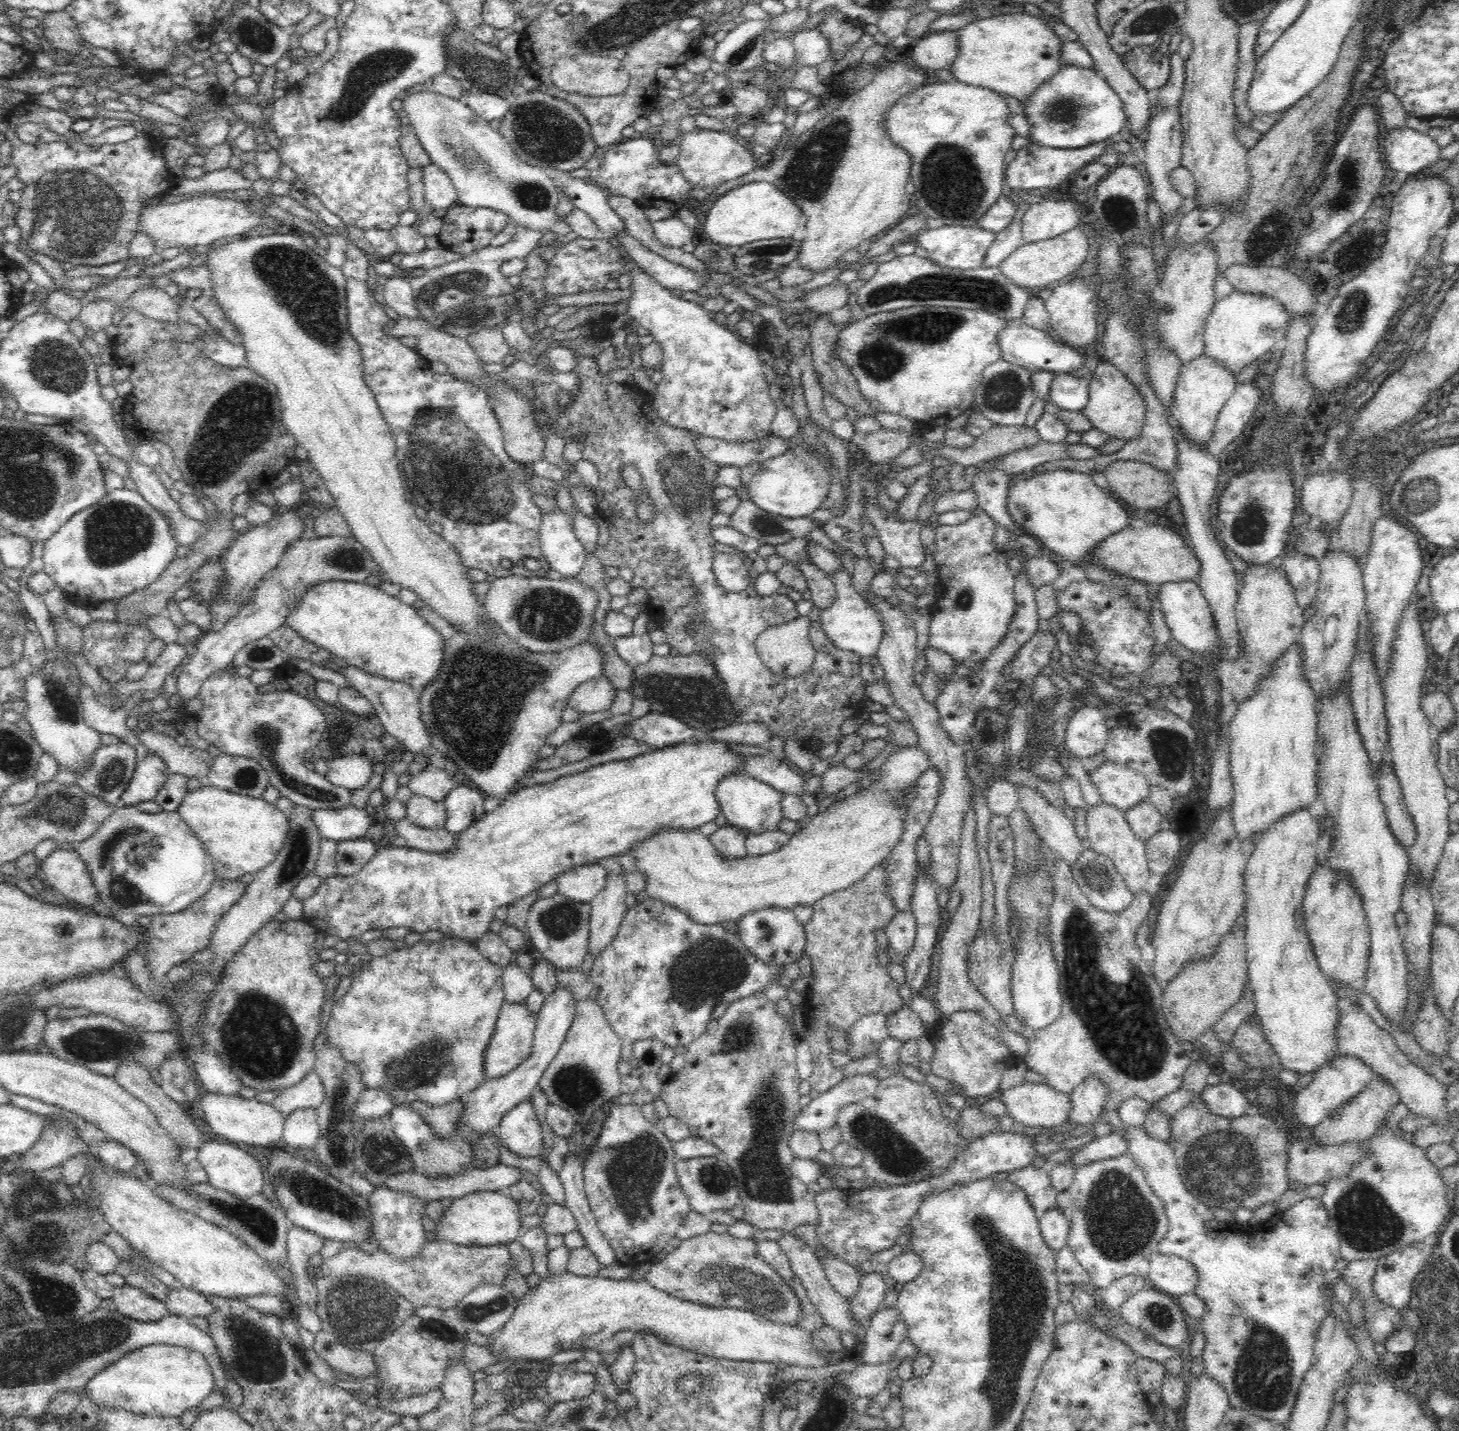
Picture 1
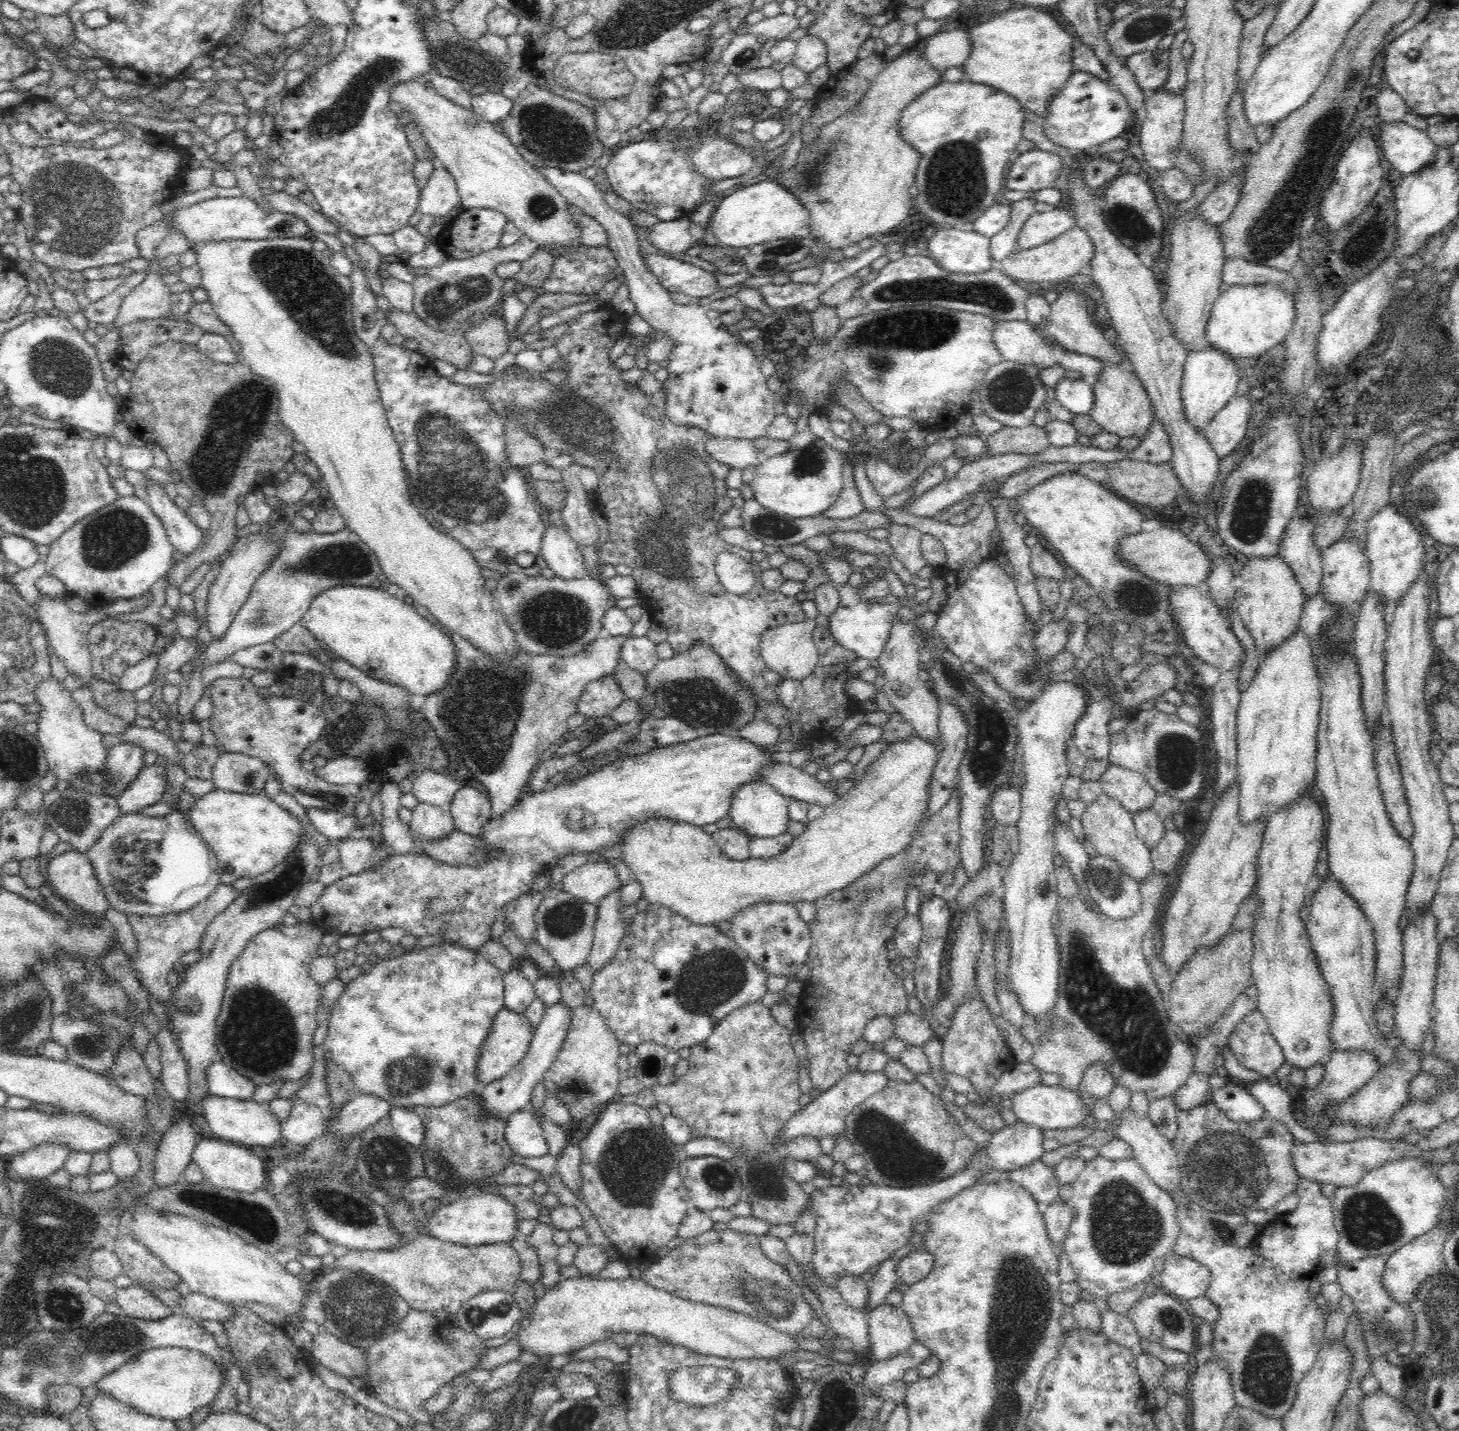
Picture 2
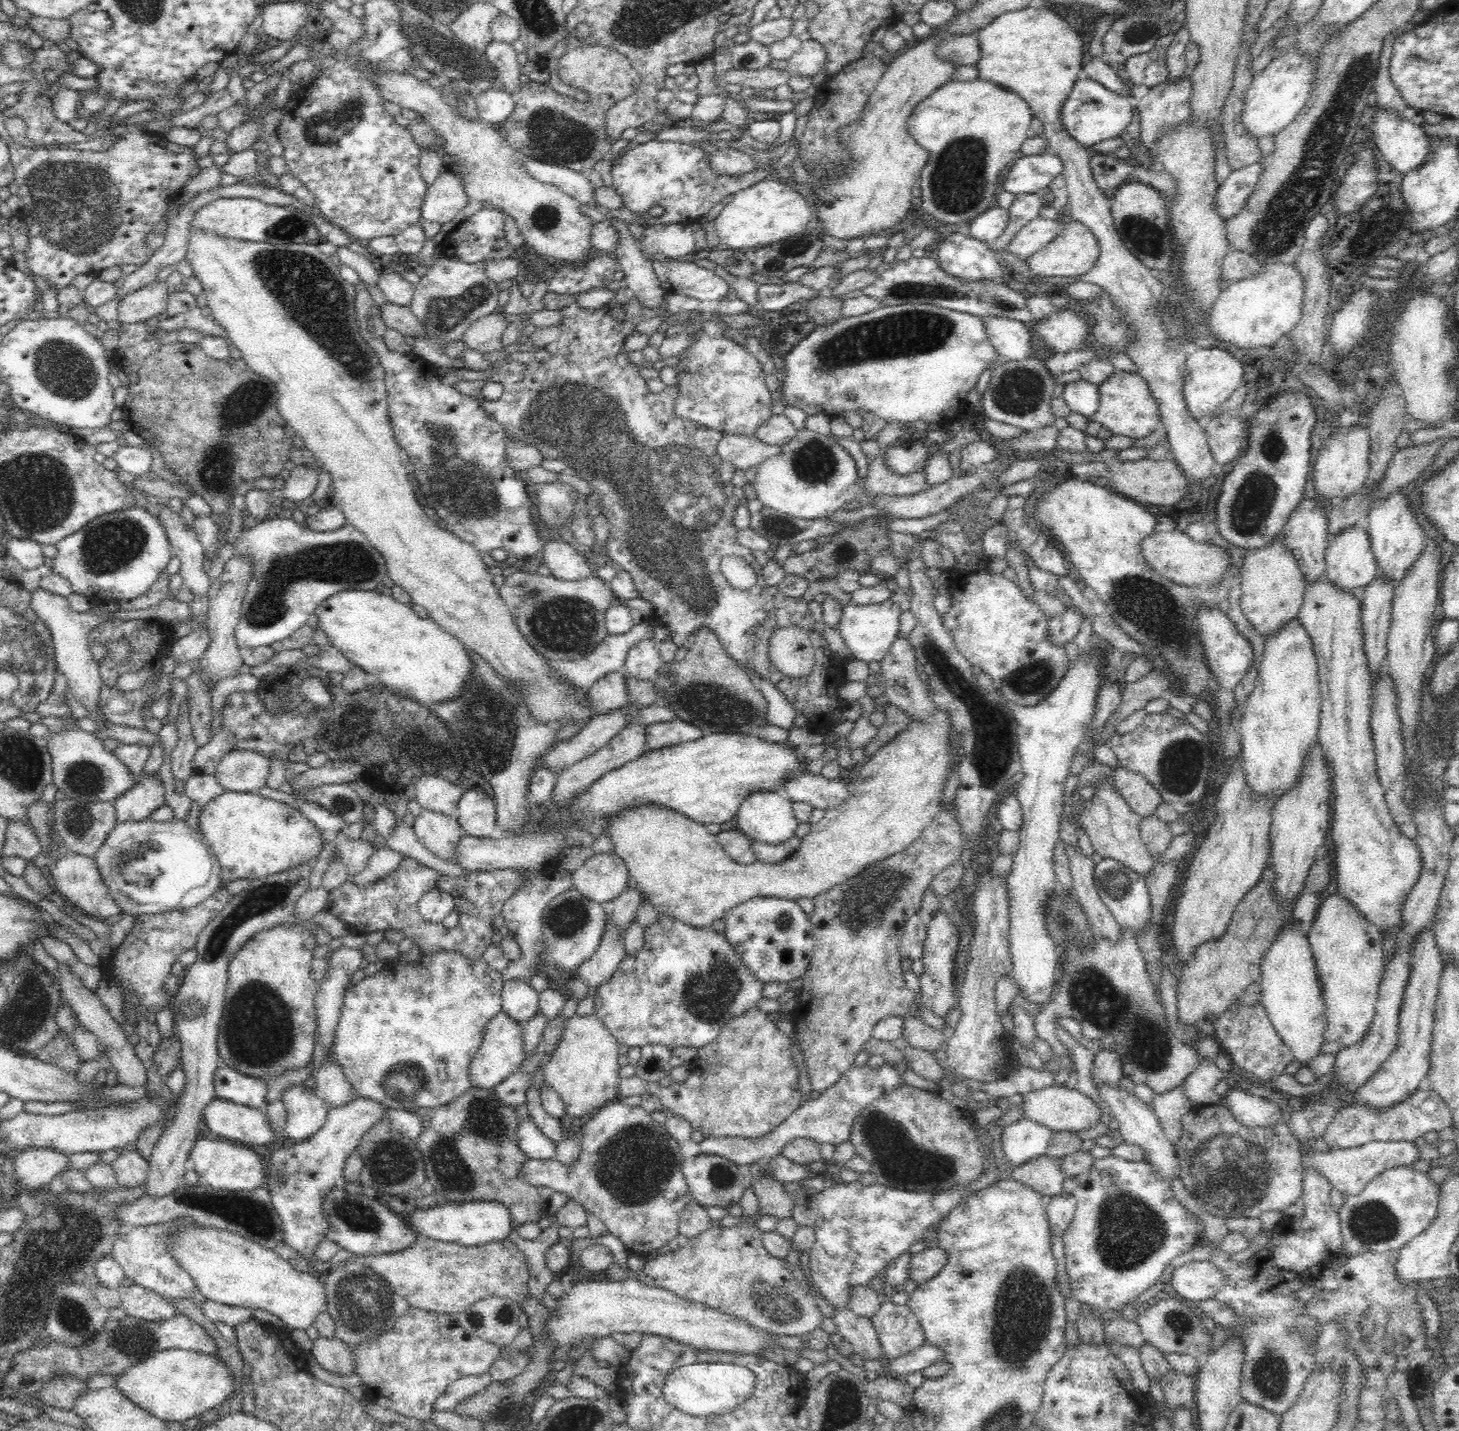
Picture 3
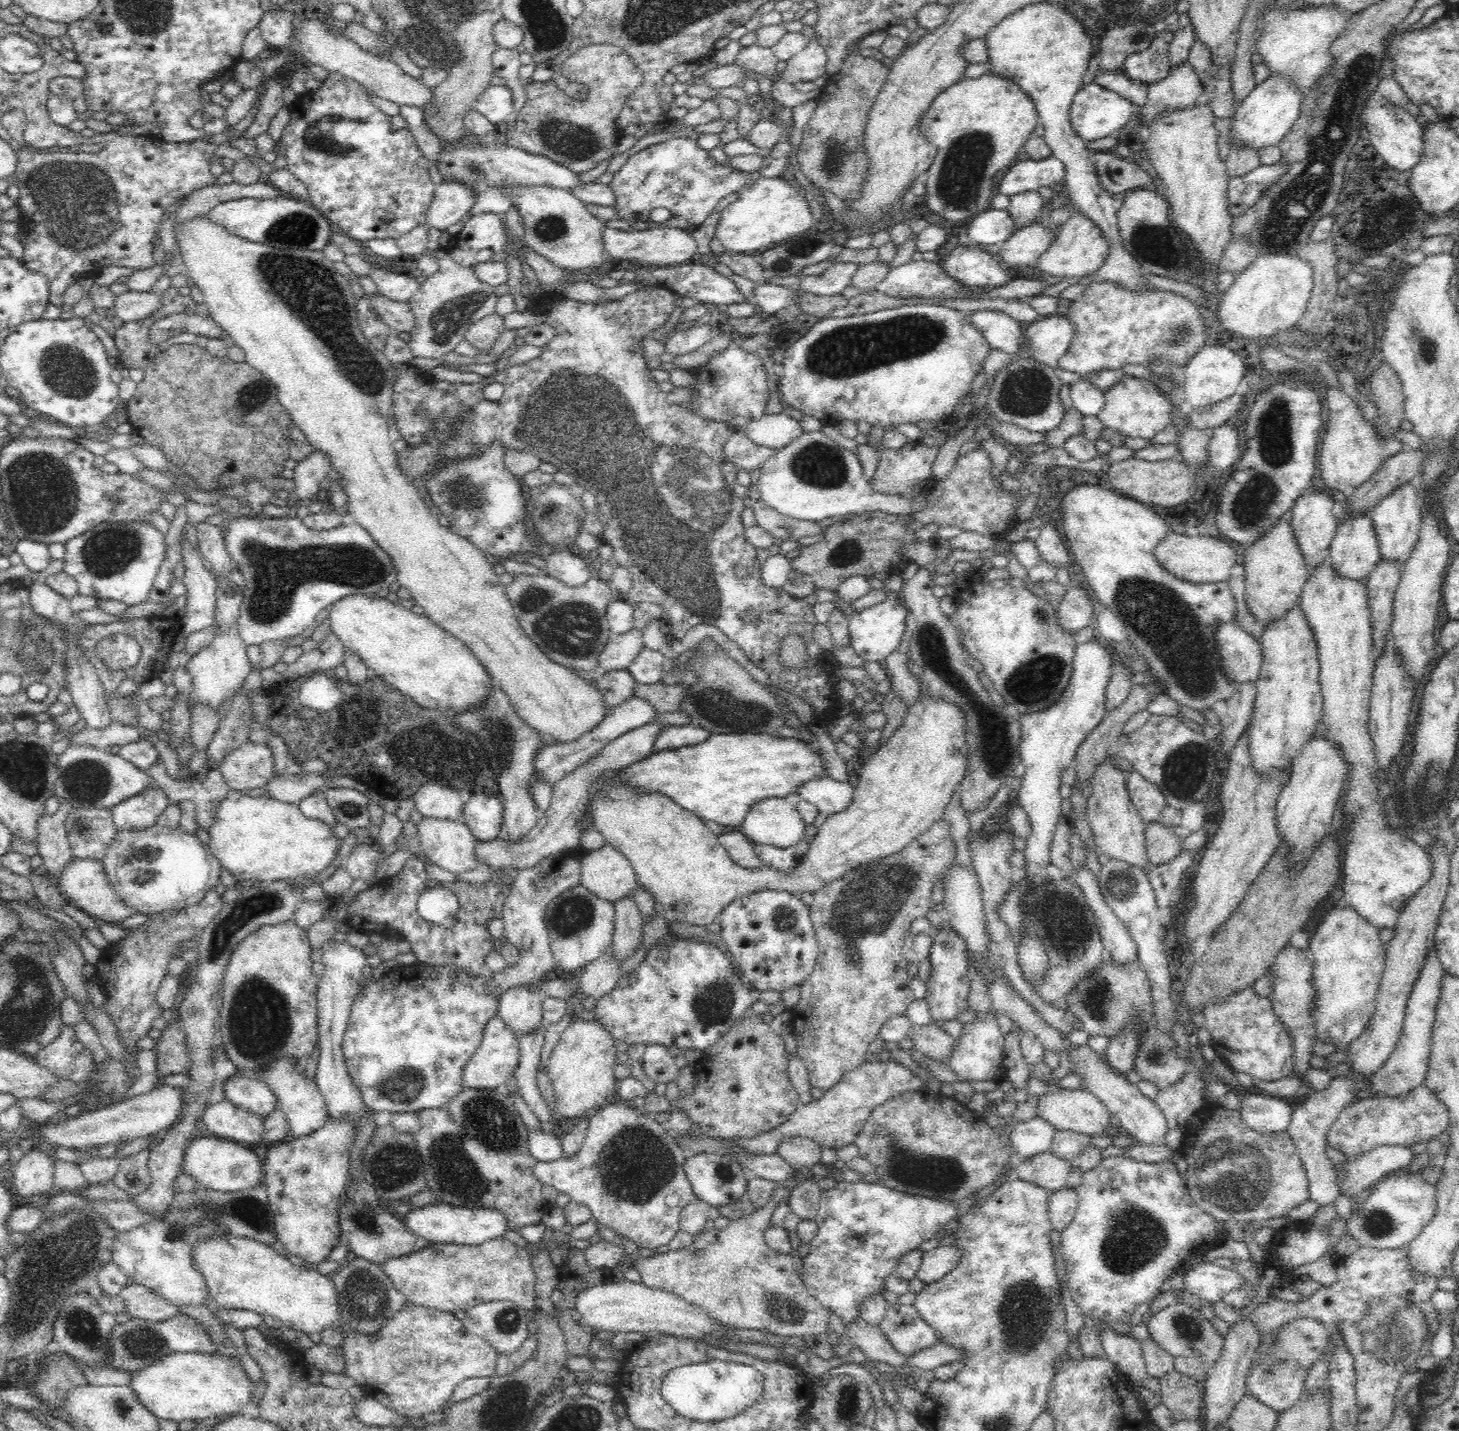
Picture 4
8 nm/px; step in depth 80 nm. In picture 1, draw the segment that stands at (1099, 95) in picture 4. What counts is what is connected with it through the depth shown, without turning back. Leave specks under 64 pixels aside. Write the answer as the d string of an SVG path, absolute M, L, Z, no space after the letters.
M1064 65L1058 74L1048 79L1047 83L1044 83L1029 98L1030 100L1026 102L1028 122L1032 124L1034 139L1044 147L1079 149L1109 142L1114 136L1119 135L1127 120L1124 103L1102 75L1088 68L1078 68L1076 65Z

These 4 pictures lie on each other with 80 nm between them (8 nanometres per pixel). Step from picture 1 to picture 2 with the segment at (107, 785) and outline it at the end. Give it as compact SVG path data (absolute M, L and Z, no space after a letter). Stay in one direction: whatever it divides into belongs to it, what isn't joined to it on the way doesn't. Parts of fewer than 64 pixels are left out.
M118 744L107 751L107 771L105 776L114 784L114 778L117 778L118 792L111 790L113 797L117 796L140 774L140 769L144 767L145 750L134 744Z

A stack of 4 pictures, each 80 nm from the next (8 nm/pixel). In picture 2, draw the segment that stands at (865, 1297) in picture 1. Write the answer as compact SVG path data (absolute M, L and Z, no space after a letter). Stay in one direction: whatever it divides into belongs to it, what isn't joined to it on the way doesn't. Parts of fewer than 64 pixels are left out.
M901 1258L888 1259L868 1278L868 1300L872 1308L886 1303L887 1296L895 1290L897 1282L901 1281L897 1272L900 1261Z

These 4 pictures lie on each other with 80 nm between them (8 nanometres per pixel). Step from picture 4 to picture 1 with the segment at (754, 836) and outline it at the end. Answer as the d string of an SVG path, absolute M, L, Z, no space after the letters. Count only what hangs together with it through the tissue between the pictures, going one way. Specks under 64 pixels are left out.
M742 771L726 777L716 789L716 796L721 804L721 813L728 820L729 826L746 834L764 834L776 832L784 820L783 795L770 785L752 778Z

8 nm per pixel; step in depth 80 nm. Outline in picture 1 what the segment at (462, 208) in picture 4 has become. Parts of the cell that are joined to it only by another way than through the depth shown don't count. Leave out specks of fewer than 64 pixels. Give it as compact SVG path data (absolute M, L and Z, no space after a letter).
M433 163L425 168L423 194L424 203L430 211L446 213L458 203L452 180Z

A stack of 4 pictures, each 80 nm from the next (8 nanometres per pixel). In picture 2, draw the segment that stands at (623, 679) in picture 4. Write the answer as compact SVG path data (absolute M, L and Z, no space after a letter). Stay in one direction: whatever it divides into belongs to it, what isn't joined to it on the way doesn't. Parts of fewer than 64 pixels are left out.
M614 675L591 682L585 686L577 702L578 713L591 722L595 718L608 717L622 704L625 694Z

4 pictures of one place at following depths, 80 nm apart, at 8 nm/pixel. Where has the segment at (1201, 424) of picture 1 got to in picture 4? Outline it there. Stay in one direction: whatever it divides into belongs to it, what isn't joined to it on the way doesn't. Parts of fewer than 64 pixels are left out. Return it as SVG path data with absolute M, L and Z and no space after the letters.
M1206 345L1185 366L1182 372L1182 389L1185 401L1192 408L1202 407L1212 403L1227 400L1236 394L1236 390L1245 378L1244 361L1228 345Z

